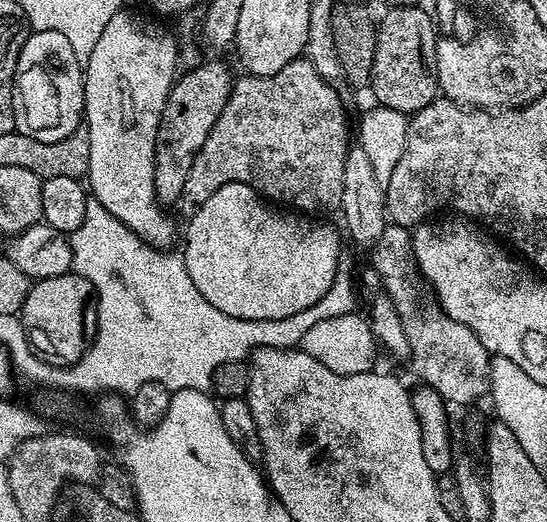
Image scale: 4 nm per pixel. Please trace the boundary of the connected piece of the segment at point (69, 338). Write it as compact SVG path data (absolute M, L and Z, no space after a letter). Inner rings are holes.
M75 271L57 277L41 277L33 284L30 295L26 295L26 303L18 316L24 324L25 338L37 357L57 367L75 365L90 344L90 323L96 320L96 289Z

